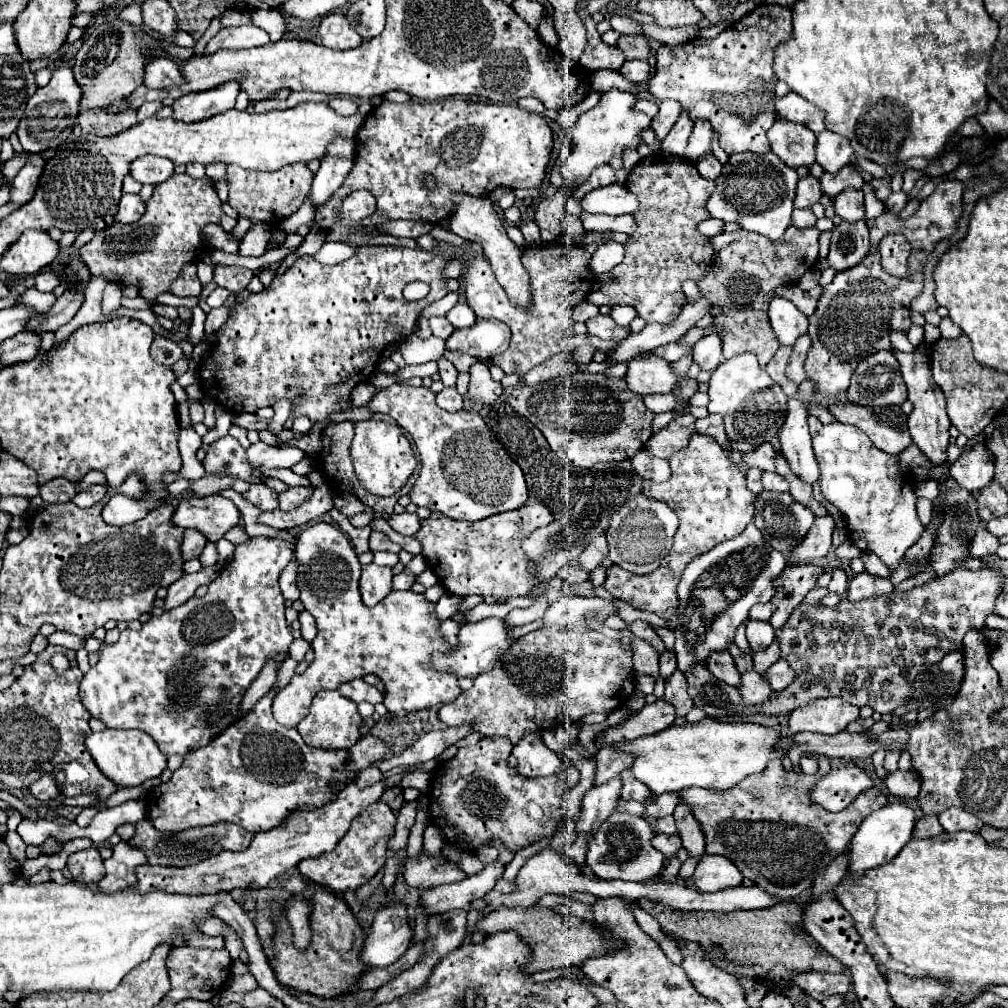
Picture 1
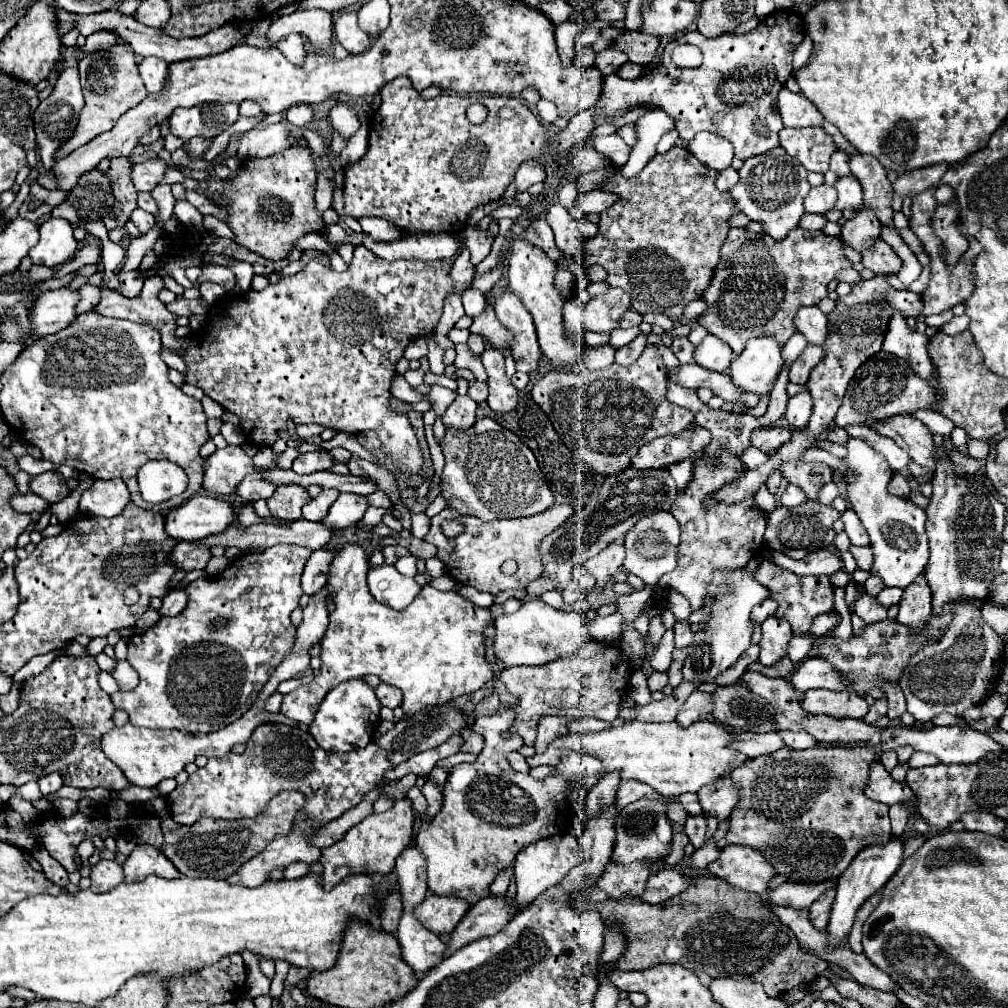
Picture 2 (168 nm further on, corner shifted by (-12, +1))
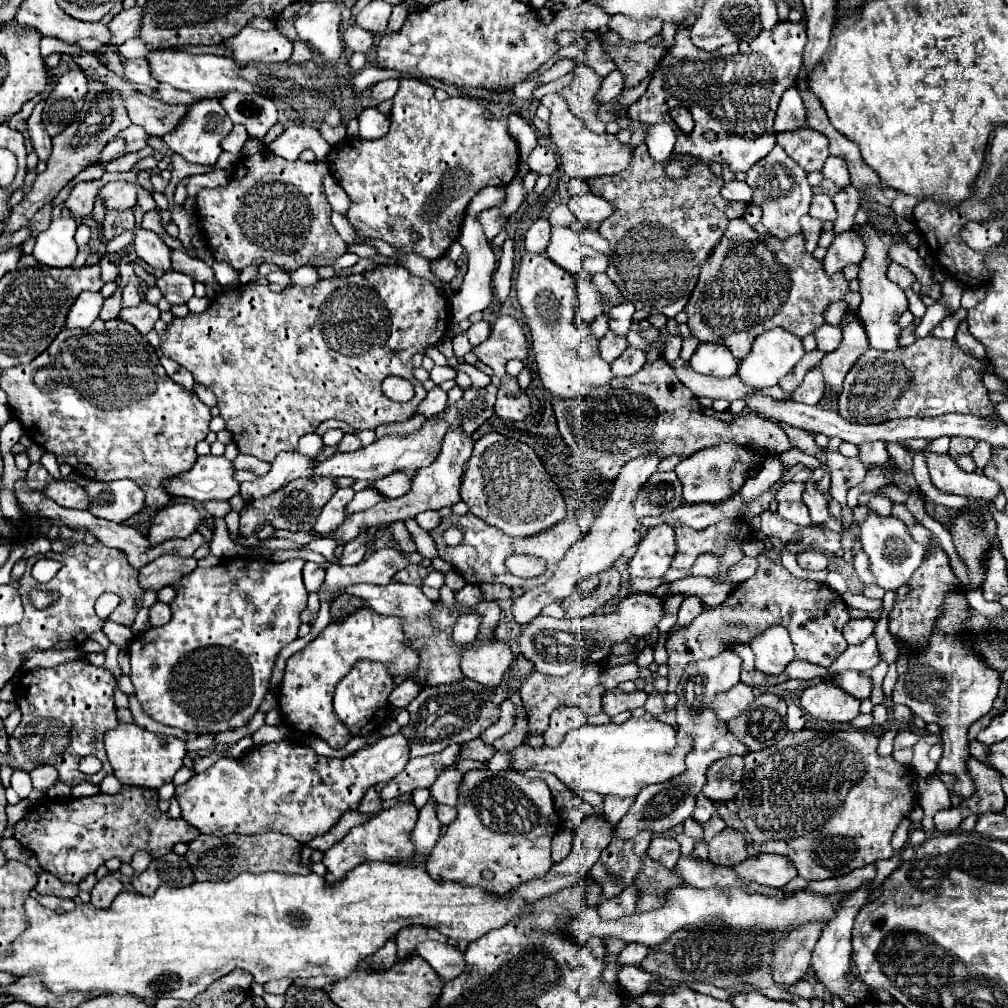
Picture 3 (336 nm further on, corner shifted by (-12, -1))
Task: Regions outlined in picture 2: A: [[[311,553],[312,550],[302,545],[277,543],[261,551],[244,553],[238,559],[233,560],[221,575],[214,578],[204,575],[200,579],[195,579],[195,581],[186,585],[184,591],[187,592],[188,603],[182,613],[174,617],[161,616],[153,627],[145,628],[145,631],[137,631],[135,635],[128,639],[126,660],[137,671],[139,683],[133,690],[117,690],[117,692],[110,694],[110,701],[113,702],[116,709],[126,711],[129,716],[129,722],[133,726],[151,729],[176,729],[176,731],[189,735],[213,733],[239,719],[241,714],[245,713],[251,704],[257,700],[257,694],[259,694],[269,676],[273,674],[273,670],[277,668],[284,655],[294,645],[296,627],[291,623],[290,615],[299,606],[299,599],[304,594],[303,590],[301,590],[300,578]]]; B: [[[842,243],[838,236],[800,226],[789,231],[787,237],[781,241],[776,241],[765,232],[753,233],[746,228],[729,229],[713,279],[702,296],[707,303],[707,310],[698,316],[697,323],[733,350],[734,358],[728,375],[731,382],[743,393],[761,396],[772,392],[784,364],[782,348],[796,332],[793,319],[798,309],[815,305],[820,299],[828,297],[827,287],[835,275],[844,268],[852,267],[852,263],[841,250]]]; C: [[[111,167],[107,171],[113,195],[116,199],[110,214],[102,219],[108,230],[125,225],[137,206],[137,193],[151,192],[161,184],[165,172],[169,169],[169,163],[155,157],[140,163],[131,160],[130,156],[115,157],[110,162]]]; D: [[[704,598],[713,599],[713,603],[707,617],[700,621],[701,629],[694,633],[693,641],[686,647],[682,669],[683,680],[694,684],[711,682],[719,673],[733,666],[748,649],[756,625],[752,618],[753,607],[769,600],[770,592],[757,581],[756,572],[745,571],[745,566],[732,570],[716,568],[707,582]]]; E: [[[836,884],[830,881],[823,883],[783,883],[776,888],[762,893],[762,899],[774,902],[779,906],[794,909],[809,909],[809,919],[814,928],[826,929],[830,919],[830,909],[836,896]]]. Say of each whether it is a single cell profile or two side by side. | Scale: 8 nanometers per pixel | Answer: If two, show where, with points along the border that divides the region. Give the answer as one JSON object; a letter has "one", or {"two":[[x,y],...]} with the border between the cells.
{"A":"one","B":{"two":[[782,347],[769,336],[757,336],[750,338],[744,344],[742,350],[734,356]]},"C":{"two":[[134,163],[130,177],[138,191]]},"D":"one","E":{"two":[[834,884],[826,889],[808,908]]}}

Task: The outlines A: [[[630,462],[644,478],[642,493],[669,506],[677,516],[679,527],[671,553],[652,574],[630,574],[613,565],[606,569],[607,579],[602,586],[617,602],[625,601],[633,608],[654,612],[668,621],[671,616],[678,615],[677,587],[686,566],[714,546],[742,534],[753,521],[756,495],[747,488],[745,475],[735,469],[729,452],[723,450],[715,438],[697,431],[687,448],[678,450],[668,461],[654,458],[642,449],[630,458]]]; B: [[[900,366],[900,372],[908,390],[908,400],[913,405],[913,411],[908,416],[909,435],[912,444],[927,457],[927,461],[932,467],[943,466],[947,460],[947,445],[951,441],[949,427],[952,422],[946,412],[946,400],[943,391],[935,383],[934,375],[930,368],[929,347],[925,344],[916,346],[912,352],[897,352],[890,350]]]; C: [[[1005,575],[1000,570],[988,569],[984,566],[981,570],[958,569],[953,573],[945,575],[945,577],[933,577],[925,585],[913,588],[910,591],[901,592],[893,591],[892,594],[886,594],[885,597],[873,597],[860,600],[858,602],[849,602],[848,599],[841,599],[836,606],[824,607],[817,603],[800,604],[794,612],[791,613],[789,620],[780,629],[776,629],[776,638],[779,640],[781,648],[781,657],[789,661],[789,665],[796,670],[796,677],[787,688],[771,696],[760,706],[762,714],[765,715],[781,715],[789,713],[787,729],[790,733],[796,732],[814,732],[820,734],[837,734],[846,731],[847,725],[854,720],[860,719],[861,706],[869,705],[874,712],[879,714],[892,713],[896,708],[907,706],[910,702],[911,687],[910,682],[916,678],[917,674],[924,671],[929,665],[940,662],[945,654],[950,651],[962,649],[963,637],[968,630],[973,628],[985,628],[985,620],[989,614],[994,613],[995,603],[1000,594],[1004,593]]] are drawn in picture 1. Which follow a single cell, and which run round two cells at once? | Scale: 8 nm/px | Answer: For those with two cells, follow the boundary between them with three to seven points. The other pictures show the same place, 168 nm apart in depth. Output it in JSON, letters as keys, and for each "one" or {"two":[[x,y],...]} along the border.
{"A":{"two":[[668,460],[670,476],[665,481],[654,482],[644,479]]},"B":"one","C":{"two":[[859,707],[838,696],[816,697],[802,706],[797,706],[789,713]]}}

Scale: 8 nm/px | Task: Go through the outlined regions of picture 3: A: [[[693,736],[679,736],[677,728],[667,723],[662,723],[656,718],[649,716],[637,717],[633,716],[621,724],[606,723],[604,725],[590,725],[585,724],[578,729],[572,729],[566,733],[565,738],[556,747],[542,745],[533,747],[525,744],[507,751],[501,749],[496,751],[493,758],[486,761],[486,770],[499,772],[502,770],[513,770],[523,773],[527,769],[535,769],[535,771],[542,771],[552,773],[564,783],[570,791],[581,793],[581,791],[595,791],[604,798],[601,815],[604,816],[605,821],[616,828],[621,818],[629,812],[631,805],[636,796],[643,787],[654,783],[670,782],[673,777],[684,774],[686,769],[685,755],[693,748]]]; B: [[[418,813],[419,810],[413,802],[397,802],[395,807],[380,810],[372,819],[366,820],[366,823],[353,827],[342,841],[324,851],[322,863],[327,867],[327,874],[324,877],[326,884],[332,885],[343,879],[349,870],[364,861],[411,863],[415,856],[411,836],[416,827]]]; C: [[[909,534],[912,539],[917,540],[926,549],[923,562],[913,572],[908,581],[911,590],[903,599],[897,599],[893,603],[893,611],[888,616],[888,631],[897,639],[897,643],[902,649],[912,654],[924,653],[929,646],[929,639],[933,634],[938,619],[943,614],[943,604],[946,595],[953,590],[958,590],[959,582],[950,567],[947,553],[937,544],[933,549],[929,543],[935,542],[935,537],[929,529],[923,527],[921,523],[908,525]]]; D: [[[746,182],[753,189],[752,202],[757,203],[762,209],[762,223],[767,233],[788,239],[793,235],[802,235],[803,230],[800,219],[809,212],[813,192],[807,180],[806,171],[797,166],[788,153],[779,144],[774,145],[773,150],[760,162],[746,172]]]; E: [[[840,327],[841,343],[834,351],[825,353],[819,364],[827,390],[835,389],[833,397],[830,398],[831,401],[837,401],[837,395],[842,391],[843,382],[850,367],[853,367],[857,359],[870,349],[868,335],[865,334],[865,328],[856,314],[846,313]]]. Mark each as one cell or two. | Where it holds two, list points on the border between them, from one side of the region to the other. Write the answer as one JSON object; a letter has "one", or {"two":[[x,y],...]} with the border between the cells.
{"A":{"two":[[633,797],[608,794],[604,798]]},"B":"one","C":"one","D":"one","E":"one"}

